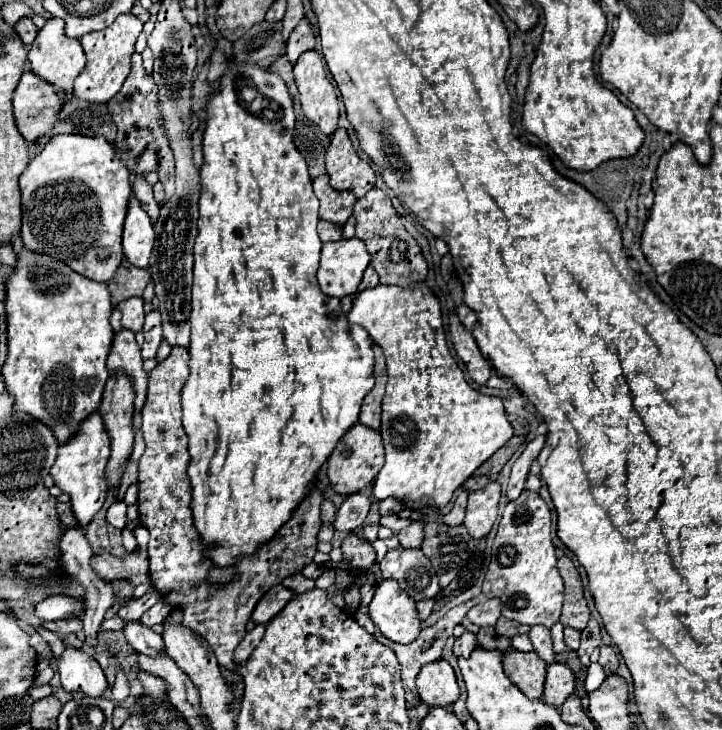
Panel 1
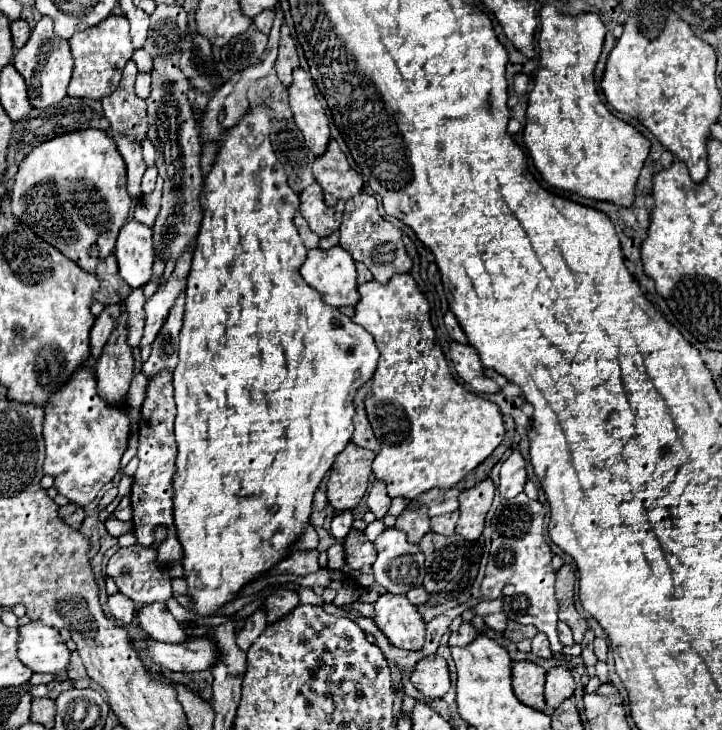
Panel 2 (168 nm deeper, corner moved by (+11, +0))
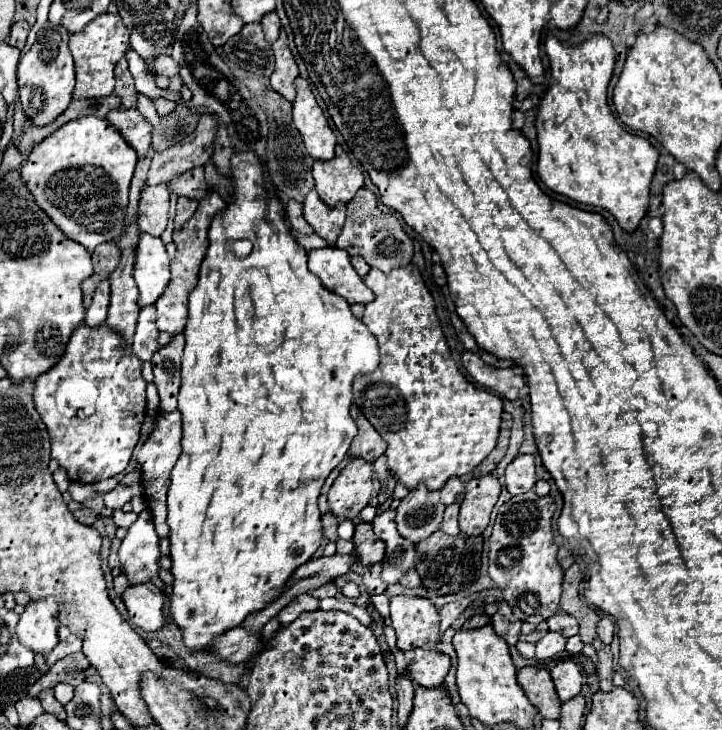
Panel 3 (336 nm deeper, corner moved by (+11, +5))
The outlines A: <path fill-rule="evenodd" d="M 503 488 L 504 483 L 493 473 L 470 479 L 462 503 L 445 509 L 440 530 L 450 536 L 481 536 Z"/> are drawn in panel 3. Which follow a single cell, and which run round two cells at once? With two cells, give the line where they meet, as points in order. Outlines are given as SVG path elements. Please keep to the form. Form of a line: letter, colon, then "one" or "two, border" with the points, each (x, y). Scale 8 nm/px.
A: two, border (461, 504), (459, 506), (457, 522), (462, 534)

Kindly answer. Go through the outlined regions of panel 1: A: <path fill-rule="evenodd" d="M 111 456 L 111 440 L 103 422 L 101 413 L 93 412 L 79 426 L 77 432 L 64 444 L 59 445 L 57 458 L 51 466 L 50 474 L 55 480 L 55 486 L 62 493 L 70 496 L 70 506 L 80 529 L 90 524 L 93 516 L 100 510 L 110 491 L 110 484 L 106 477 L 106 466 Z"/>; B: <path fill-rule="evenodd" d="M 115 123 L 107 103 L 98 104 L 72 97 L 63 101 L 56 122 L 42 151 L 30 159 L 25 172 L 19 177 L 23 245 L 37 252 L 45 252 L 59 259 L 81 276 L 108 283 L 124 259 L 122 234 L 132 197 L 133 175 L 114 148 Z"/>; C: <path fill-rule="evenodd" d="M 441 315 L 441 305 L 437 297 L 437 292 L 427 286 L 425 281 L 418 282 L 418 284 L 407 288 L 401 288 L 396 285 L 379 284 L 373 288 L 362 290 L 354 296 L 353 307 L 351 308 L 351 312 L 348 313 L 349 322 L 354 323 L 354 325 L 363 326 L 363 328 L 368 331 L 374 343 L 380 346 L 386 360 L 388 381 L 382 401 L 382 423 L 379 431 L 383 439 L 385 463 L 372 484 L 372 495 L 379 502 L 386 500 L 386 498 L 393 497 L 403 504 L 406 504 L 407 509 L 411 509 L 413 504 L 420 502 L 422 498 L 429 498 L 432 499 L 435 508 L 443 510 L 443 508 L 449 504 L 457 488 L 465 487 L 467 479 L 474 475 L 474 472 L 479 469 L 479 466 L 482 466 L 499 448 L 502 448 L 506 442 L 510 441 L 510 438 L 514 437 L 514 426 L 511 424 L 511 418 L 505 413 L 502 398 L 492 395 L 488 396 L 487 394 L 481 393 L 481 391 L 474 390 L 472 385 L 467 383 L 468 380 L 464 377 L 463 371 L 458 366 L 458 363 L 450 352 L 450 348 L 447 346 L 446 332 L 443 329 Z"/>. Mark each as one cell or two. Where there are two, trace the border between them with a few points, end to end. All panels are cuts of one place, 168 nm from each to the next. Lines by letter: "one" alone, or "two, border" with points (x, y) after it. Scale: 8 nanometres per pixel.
A: one
B: two, border (52, 133), (77, 133), (101, 136), (113, 143)
C: one

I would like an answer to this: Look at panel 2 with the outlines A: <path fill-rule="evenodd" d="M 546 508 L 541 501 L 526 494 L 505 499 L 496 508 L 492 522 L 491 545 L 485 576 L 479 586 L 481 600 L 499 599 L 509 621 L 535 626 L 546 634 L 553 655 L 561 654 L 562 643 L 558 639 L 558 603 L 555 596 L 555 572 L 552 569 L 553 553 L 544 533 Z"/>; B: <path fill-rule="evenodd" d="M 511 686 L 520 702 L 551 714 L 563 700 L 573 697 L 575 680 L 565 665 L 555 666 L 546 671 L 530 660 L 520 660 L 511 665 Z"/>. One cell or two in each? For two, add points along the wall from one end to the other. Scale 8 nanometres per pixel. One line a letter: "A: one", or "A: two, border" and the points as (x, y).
A: one
B: two, border (547, 671), (544, 677), (543, 689), (543, 698), (547, 710)

